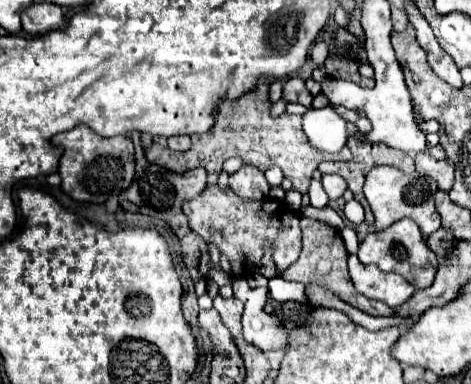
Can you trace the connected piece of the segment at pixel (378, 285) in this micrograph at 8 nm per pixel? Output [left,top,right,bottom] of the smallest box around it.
[348,254,416,308]

